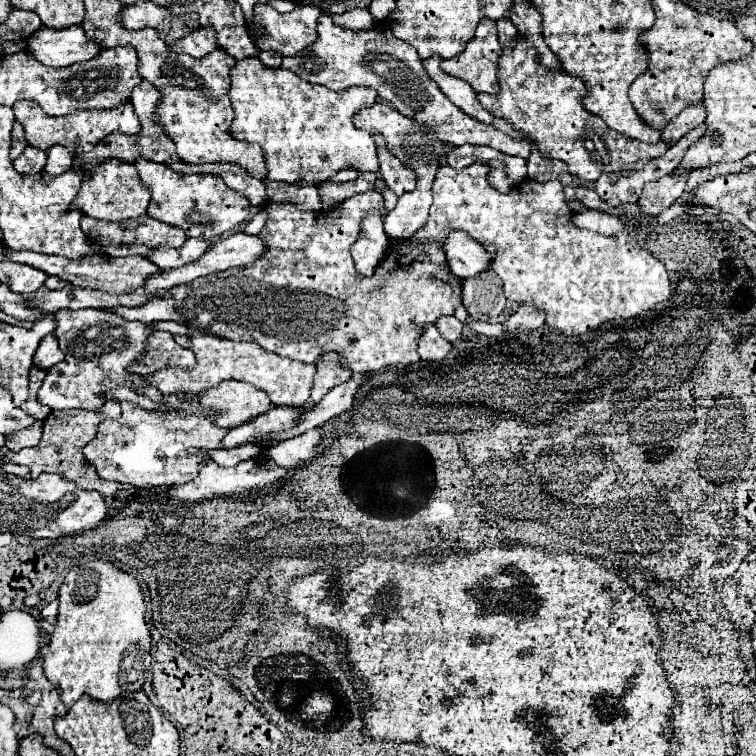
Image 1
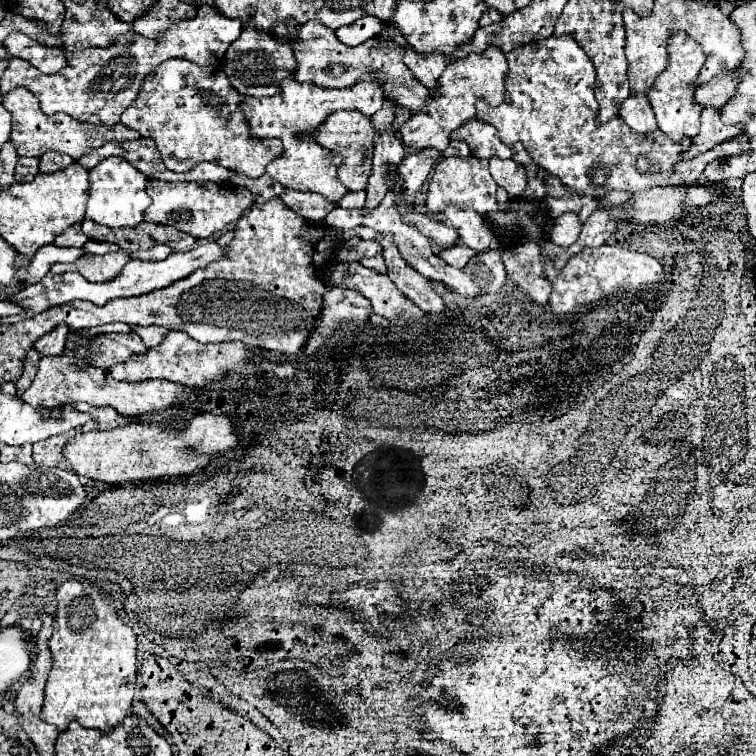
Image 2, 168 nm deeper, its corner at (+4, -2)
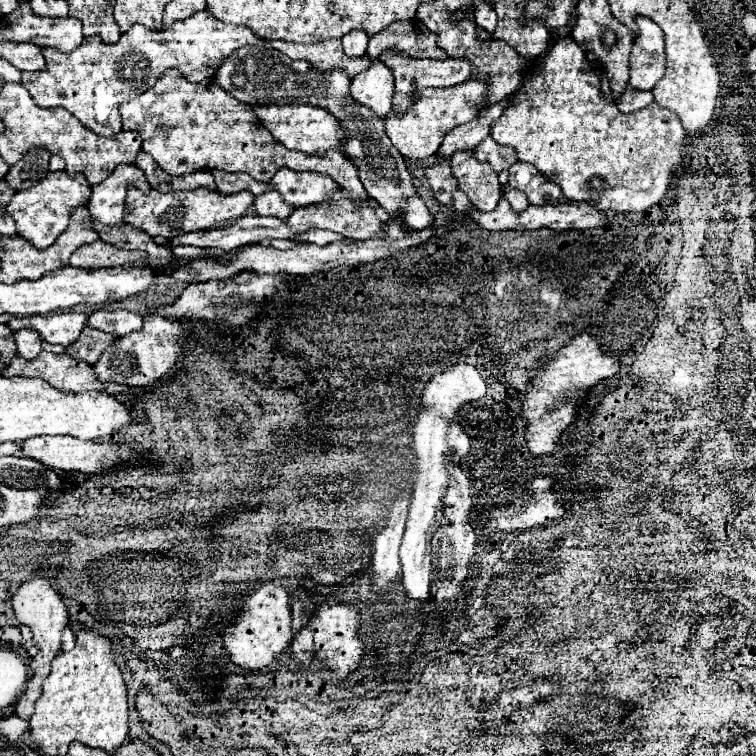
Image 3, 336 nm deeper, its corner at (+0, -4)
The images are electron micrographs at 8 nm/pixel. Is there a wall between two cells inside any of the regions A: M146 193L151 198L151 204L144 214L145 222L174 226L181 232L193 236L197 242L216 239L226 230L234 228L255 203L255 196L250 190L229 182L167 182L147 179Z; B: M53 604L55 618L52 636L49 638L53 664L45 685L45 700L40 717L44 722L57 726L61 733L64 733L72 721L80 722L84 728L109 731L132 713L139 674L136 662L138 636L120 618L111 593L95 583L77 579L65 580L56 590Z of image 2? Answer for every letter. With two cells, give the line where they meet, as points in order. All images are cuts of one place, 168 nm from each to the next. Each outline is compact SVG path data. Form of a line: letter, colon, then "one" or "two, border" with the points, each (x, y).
A: one
B: one

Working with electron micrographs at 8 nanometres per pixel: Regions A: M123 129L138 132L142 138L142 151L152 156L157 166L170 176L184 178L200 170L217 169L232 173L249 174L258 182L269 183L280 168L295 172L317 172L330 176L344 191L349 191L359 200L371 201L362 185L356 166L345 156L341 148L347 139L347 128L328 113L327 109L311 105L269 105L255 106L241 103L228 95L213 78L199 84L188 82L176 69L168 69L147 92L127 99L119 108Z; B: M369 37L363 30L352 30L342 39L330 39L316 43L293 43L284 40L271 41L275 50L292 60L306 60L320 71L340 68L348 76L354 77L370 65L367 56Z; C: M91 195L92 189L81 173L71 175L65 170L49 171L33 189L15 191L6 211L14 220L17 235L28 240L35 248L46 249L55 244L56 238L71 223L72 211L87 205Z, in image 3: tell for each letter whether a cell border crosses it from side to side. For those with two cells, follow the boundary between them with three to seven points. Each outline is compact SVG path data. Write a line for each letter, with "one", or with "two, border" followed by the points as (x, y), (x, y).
A: two, border (254, 108), (260, 123), (289, 149), (306, 154), (322, 154), (330, 147), (340, 149)
B: two, border (341, 39), (342, 50), (349, 56), (366, 55)
C: one

